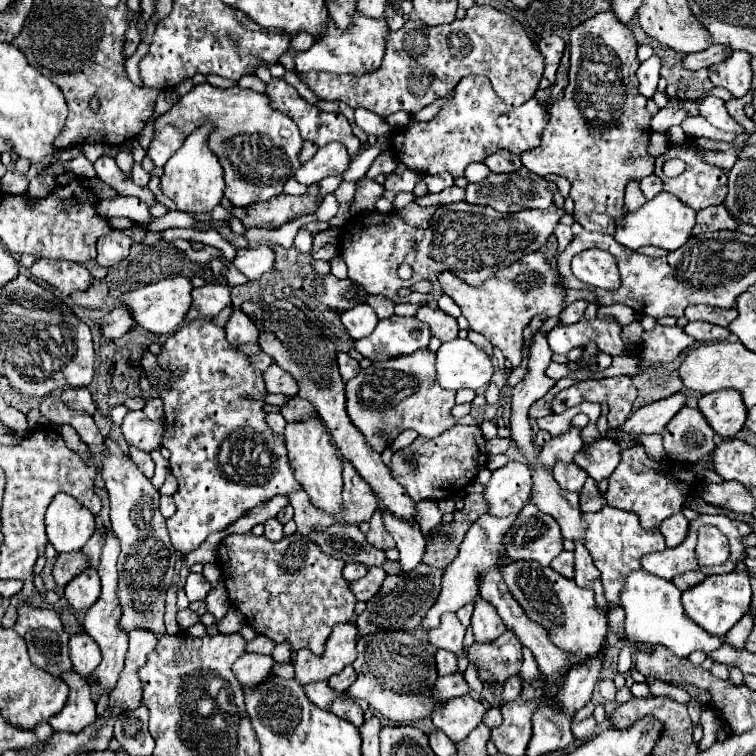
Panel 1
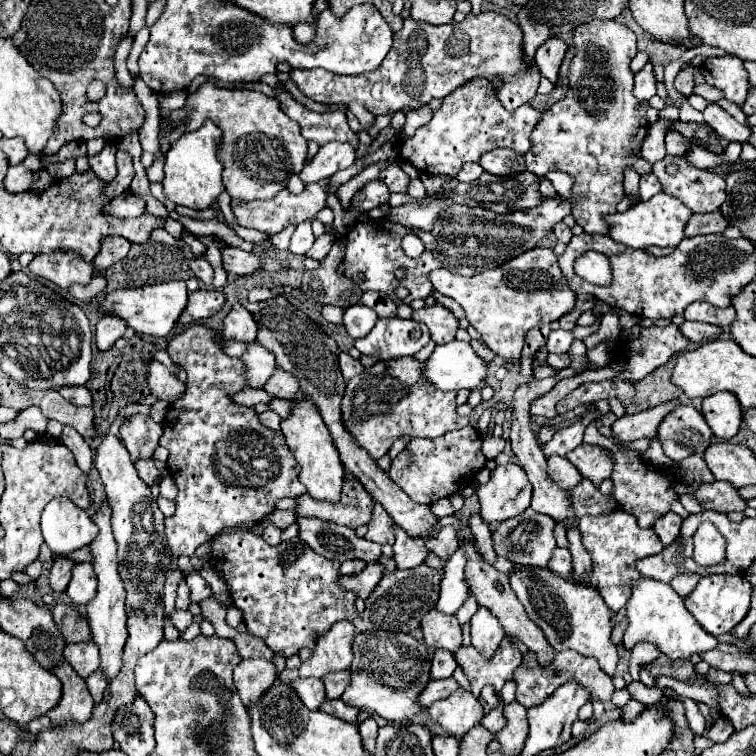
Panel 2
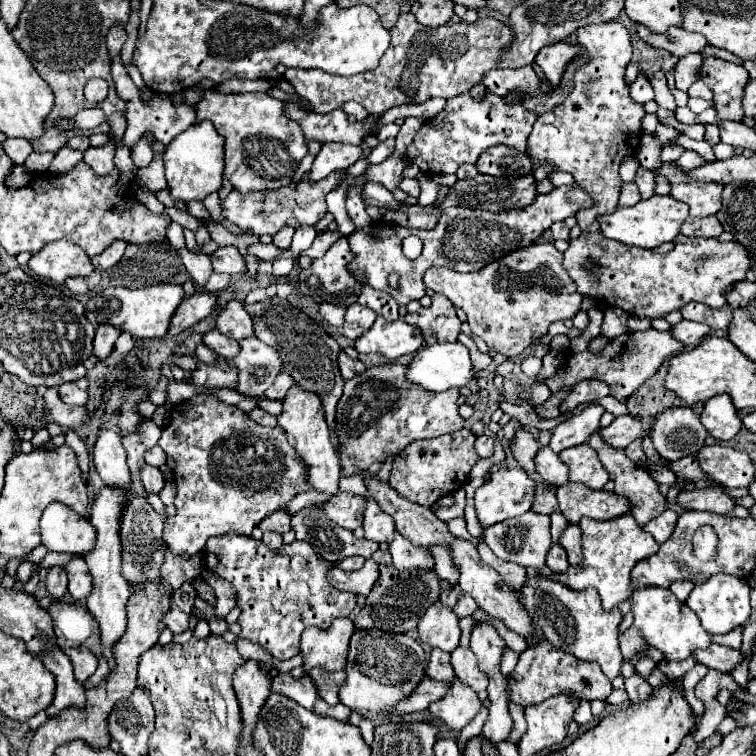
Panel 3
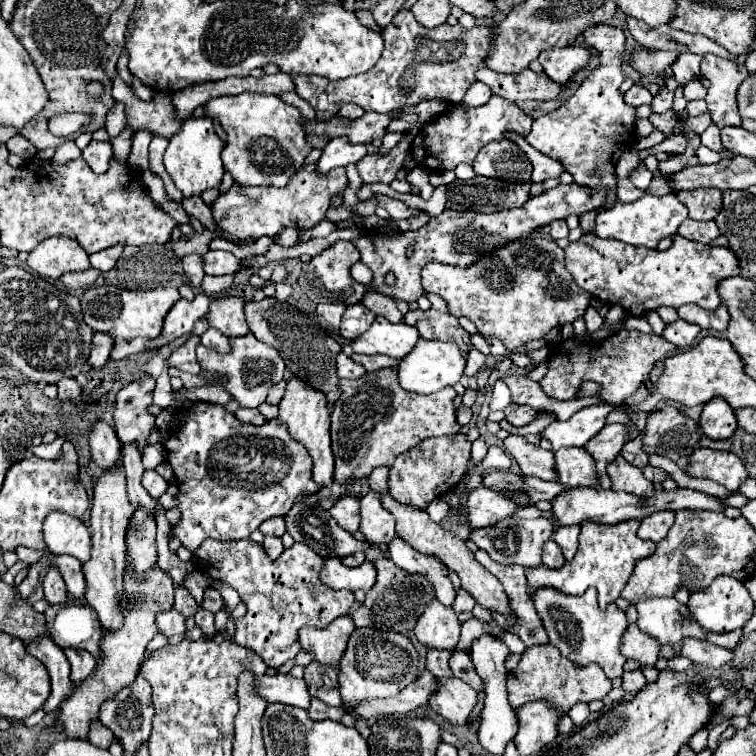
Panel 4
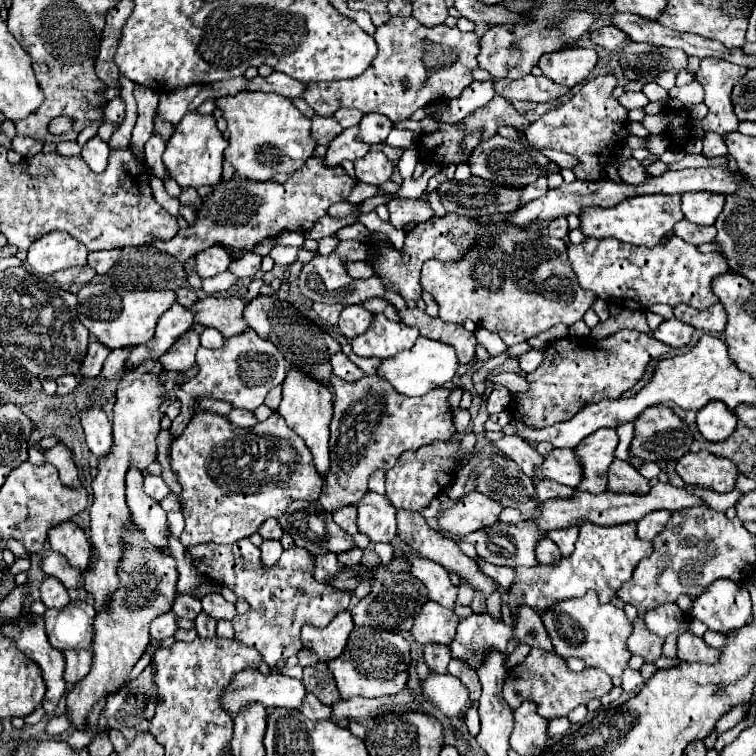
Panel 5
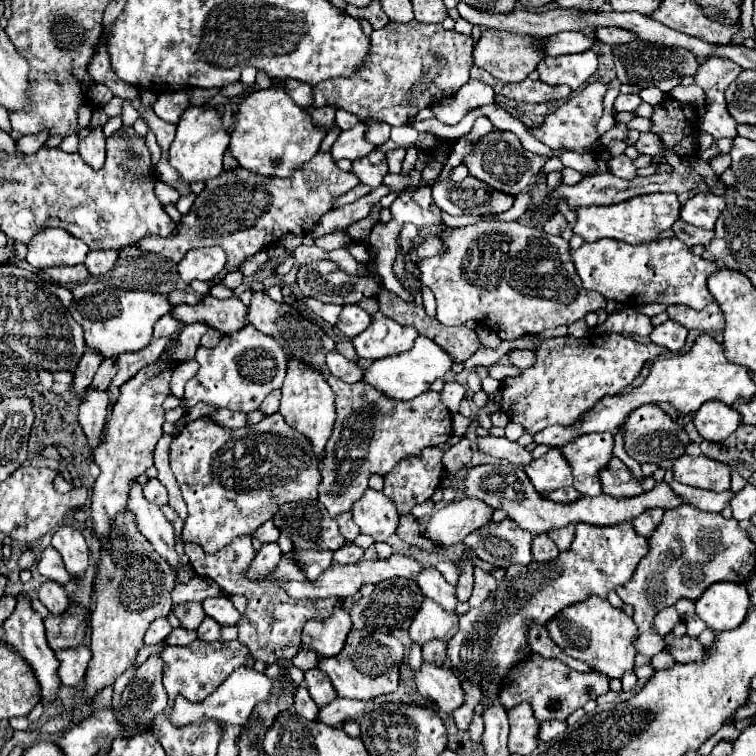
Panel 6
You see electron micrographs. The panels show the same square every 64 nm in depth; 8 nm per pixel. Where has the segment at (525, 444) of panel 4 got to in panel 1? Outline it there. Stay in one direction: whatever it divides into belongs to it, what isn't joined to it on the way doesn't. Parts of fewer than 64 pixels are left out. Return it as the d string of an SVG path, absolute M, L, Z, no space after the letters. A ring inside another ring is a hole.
M556 464L556 468L552 468L552 476L560 484L560 488L572 492L580 492L588 478L588 474L576 464Z

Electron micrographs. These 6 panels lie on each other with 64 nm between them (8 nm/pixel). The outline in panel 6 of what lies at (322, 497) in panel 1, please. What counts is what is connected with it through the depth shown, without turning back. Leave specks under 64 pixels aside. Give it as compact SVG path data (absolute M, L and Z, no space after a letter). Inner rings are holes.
M290 358L288 360L288 372L284 378L282 386L282 404L280 404L280 414L284 420L302 432L314 446L314 452L318 458L322 458L322 450L332 434L332 424L336 420L336 406L334 406L334 392L328 386L322 370L312 368L310 364L304 364L300 358Z

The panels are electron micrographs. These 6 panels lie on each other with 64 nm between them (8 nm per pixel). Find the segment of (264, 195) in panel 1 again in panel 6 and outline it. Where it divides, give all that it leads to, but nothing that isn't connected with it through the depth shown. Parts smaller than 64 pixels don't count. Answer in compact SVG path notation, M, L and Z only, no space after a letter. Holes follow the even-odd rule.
M268 88L246 96L236 118L238 120L230 140L230 154L242 168L266 176L292 176L302 164L312 160L326 136L326 130L316 126L310 114L296 106L282 88Z

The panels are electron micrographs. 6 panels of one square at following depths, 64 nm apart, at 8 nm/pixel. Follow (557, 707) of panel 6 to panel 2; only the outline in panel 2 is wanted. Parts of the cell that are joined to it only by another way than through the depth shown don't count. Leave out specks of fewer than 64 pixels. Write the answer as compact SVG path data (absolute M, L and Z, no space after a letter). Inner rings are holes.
M564 650L564 652L556 652L554 660L548 662L546 666L542 666L538 660L536 660L536 654L534 652L526 652L522 656L522 664L520 668L516 668L514 672L514 682L516 682L516 700L524 706L524 708L530 708L530 706L538 706L542 704L548 696L554 694L554 690L570 680L576 680L582 688L586 688L592 696L596 696L598 700L606 702L610 700L612 692L614 692L614 684L612 684L612 678L606 676L598 662L592 660L592 658L586 658L586 656L580 656L578 652L572 652L572 650Z

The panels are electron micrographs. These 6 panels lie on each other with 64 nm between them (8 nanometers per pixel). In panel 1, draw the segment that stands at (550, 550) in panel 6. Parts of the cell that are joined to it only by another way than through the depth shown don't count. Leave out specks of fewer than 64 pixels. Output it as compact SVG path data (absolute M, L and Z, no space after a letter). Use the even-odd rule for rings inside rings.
M562 550L560 556L556 556L556 560L552 560L550 568L556 570L558 574L562 574L564 578L572 578L574 576L574 556L572 556L572 552Z

